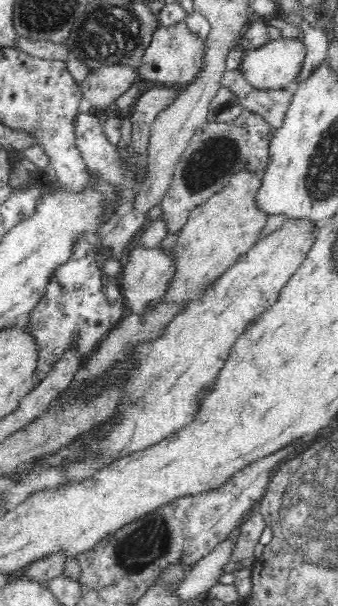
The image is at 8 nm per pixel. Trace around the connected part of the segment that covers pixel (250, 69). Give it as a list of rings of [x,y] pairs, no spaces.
[[[273,34],[271,40],[265,42],[265,44],[244,51],[239,68],[249,84],[252,84],[255,88],[285,89],[300,74],[305,56],[306,46],[300,38],[282,38]]]

